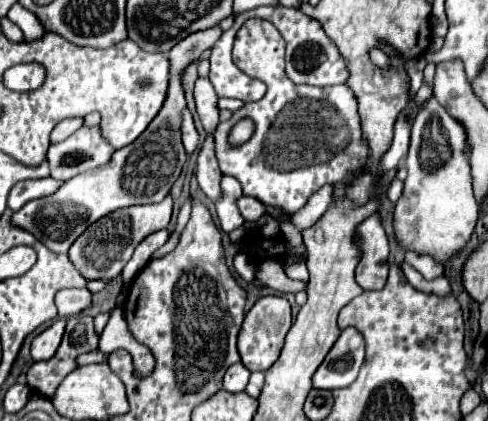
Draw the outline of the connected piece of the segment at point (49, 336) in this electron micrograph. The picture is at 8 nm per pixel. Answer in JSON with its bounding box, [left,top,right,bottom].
[31,319,65,361]

